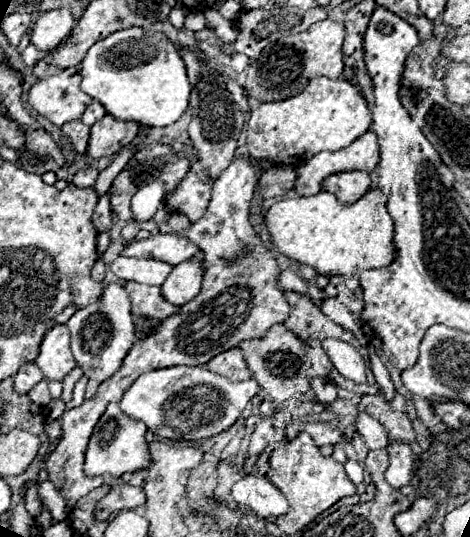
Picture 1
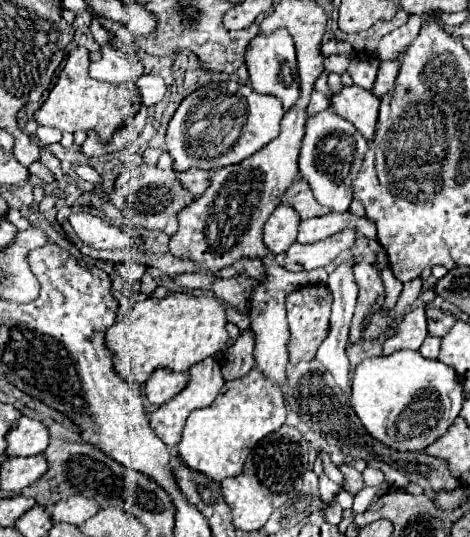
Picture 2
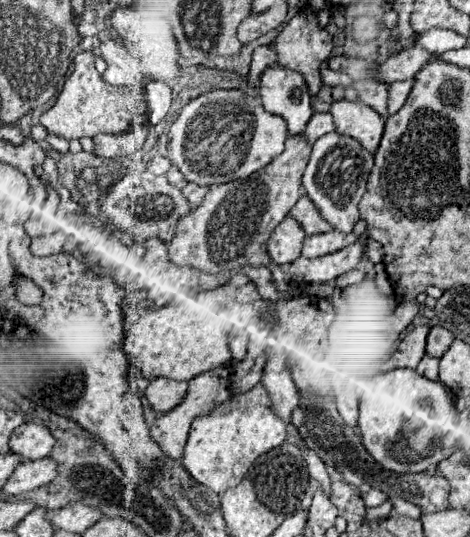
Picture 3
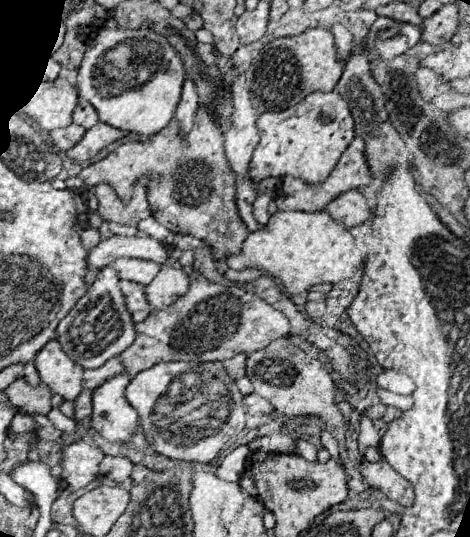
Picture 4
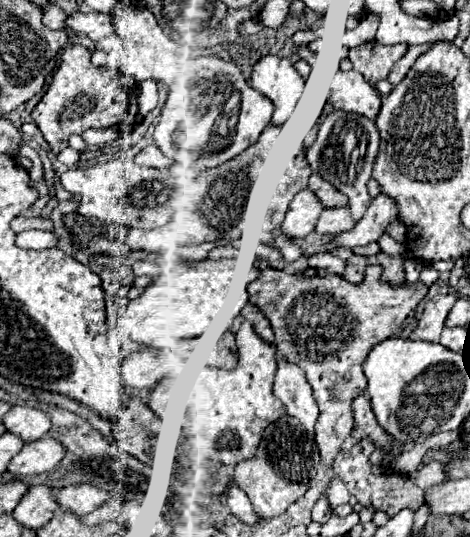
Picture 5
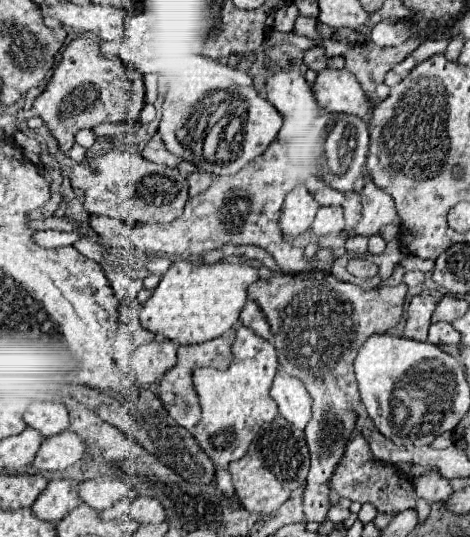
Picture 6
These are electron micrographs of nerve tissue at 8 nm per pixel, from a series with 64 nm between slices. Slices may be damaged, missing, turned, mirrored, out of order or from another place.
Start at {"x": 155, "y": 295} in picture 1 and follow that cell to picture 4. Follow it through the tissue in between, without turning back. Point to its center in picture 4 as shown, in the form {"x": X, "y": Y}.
{"x": 134, "y": 297}

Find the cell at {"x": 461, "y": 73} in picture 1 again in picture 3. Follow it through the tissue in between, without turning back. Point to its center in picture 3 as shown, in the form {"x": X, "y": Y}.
{"x": 118, "y": 535}

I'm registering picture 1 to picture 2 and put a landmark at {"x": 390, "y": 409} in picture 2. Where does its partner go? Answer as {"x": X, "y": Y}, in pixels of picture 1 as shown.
{"x": 152, "y": 76}

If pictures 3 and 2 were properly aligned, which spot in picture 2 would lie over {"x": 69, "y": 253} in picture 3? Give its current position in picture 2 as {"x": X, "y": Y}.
{"x": 60, "y": 244}

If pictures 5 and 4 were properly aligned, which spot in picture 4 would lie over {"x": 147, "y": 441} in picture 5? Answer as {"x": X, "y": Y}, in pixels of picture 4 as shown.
{"x": 381, "y": 150}

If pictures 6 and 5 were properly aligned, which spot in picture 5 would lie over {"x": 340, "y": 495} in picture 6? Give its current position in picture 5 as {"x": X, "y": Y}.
{"x": 347, "y": 492}

